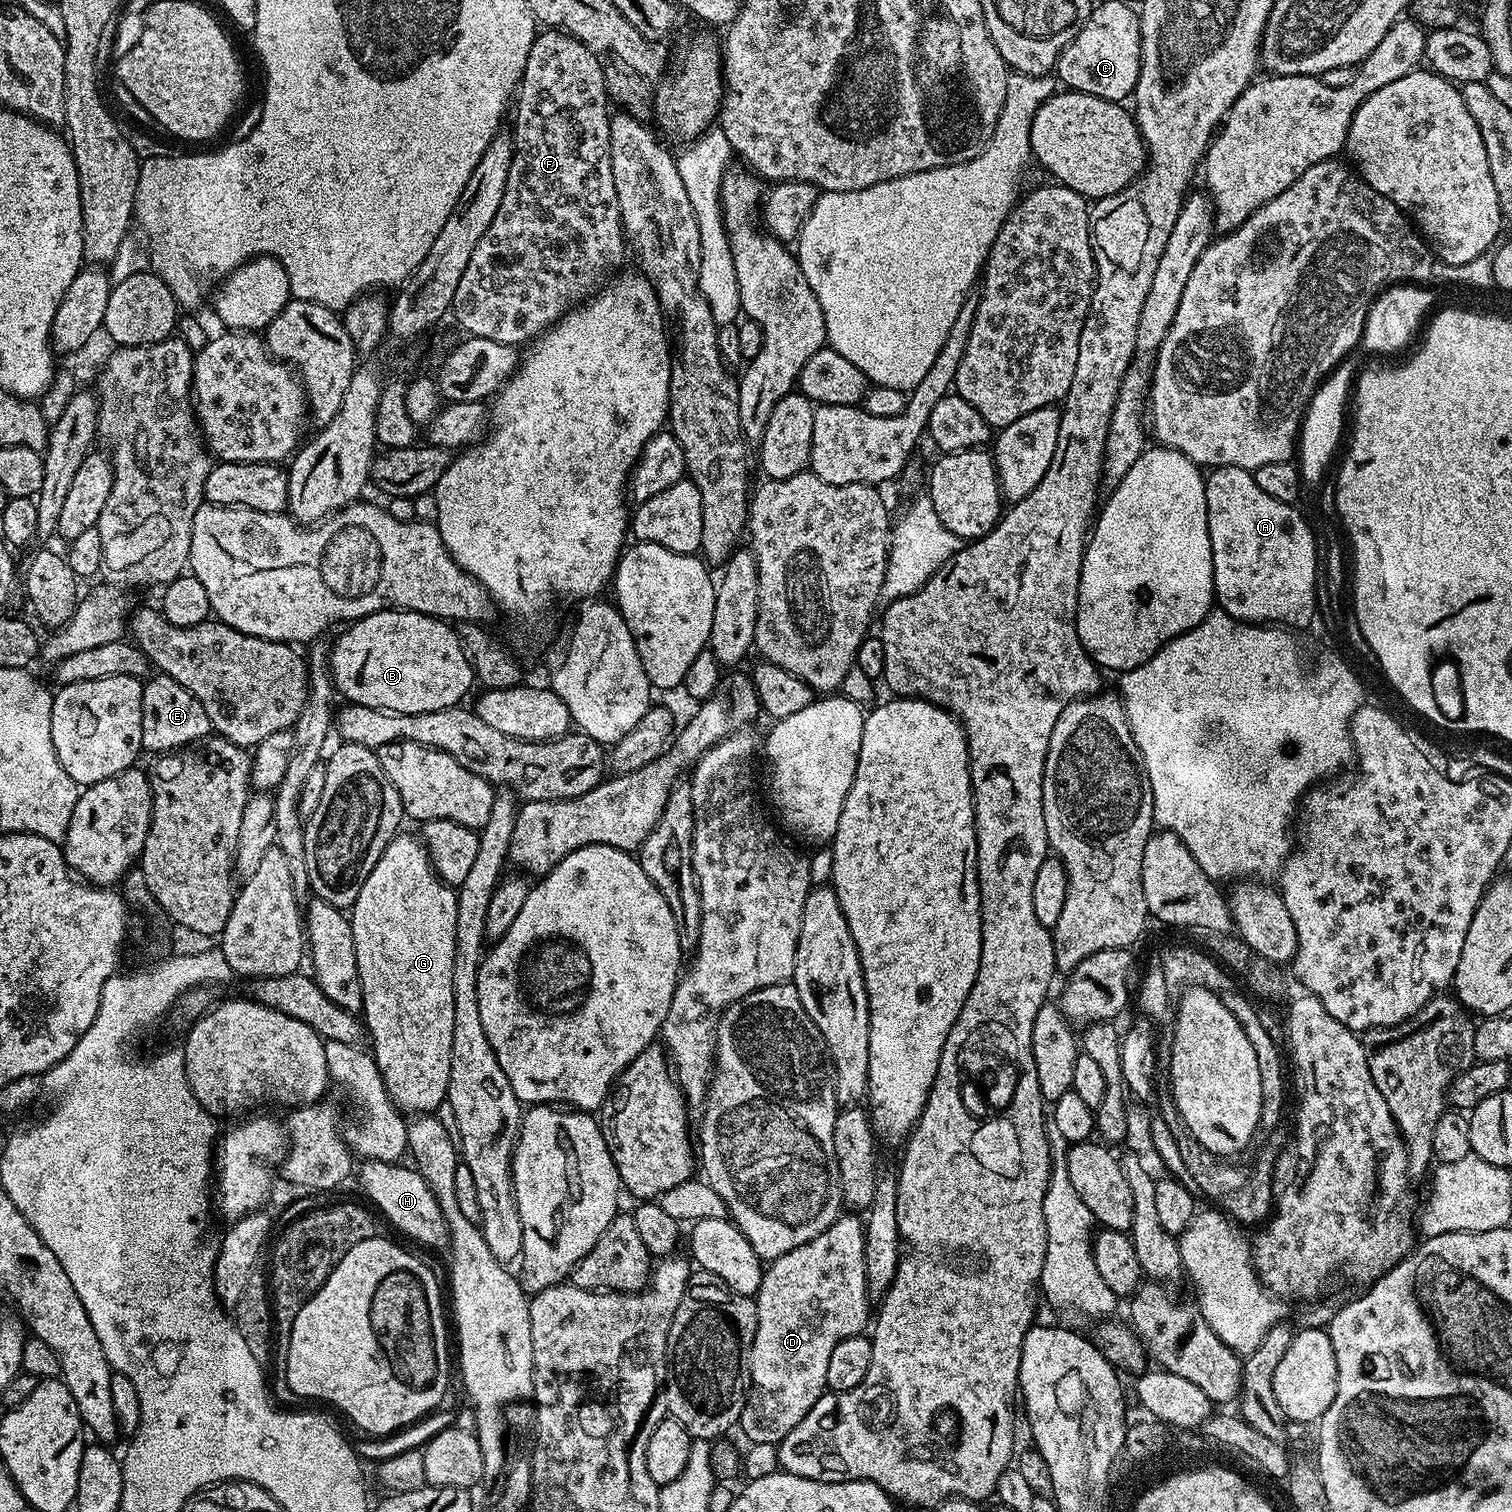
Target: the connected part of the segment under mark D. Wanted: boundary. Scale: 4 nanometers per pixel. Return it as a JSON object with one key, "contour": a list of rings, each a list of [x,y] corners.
{"contour":[[[848,1212],[837,1220],[835,1220],[826,1231],[818,1238],[814,1238],[810,1242],[806,1242],[802,1246],[798,1246],[794,1250],[790,1250],[786,1254],[782,1254],[777,1260],[771,1261],[765,1267],[764,1277],[760,1283],[760,1289],[755,1294],[756,1302],[756,1333],[752,1348],[749,1351],[749,1370],[752,1375],[752,1385],[745,1400],[745,1408],[741,1412],[740,1421],[738,1423],[739,1430],[744,1431],[744,1436],[748,1442],[756,1443],[772,1443],[779,1445],[782,1438],[786,1438],[786,1434],[790,1434],[790,1430],[794,1430],[794,1426],[798,1426],[798,1422],[802,1422],[802,1418],[814,1406],[814,1402],[818,1402],[818,1398],[823,1396],[828,1383],[826,1382],[826,1369],[830,1363],[830,1354],[834,1351],[834,1346],[838,1346],[838,1342],[842,1342],[851,1336],[861,1335],[869,1327],[870,1312],[868,1316],[868,1307],[870,1301],[868,1299],[868,1287],[866,1286],[866,1258],[864,1257],[864,1220],[856,1217],[855,1213]]]}

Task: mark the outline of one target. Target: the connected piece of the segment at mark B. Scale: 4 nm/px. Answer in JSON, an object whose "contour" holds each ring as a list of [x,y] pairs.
{"contour":[[[389,610],[387,612],[375,612],[369,616],[363,616],[361,620],[351,621],[348,628],[336,640],[336,645],[331,645],[328,657],[328,667],[332,674],[332,683],[341,697],[345,696],[345,701],[371,708],[381,708],[383,712],[401,712],[402,714],[422,714],[423,712],[437,712],[443,708],[455,708],[461,703],[460,700],[474,685],[472,674],[472,661],[466,658],[462,650],[460,640],[456,636],[455,627],[449,626],[443,620],[437,620],[434,616],[424,616],[420,612],[406,612],[403,610]]]}

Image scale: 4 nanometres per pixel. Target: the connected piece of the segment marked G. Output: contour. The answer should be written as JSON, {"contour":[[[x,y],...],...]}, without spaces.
{"contour":[[[398,834],[386,846],[382,858],[370,870],[370,878],[362,882],[362,890],[358,890],[358,898],[350,909],[352,921],[352,933],[354,934],[354,950],[358,958],[358,974],[362,978],[362,998],[364,999],[364,1011],[362,1013],[366,1032],[372,1035],[370,1052],[375,1057],[378,1070],[381,1072],[382,1082],[388,1091],[389,1098],[400,1112],[404,1114],[432,1114],[437,1111],[439,1104],[445,1103],[448,1095],[448,1083],[450,1082],[450,1054],[452,1053],[452,1039],[454,1038],[454,978],[452,967],[454,966],[454,940],[456,938],[456,923],[458,922],[458,906],[456,905],[456,888],[445,884],[432,866],[432,860],[428,856],[428,849],[419,839],[412,836]]]}

